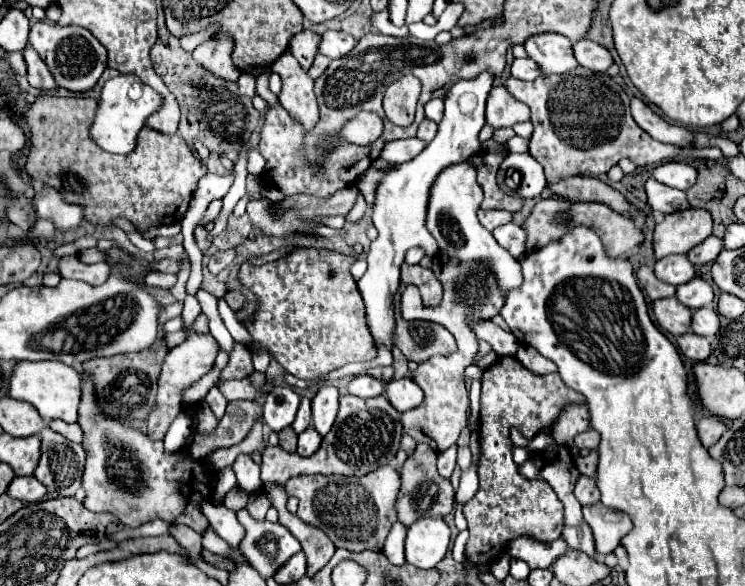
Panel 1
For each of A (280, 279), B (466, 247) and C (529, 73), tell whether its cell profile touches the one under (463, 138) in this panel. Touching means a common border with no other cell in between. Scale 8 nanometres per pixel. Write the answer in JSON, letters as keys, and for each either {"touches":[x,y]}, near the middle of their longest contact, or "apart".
{"A":{"touches":[365,314]},"B":{"touches":[428,201]},"C":"apart"}

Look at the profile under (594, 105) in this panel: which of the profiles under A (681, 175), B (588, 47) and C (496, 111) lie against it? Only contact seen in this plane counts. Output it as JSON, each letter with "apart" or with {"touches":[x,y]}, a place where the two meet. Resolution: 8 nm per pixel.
{"A":{"touches":[666,161]},"B":{"touches":[592,70]},"C":{"touches":[518,99]}}

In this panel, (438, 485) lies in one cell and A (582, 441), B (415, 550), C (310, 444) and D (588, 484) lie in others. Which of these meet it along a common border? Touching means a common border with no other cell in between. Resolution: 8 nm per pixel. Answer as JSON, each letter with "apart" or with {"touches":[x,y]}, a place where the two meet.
{"A":"apart","B":{"touches":[425,517]},"C":"apart","D":"apart"}

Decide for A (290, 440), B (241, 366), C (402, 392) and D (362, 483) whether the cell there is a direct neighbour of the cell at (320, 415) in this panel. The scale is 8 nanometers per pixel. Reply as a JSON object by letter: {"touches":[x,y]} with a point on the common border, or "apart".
{"A":"apart","B":"apart","C":"apart","D":"apart"}

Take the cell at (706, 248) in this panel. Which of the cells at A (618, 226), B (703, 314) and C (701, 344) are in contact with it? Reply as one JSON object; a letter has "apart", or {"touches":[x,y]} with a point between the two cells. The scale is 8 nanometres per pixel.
{"A":"apart","B":"apart","C":"apart"}

